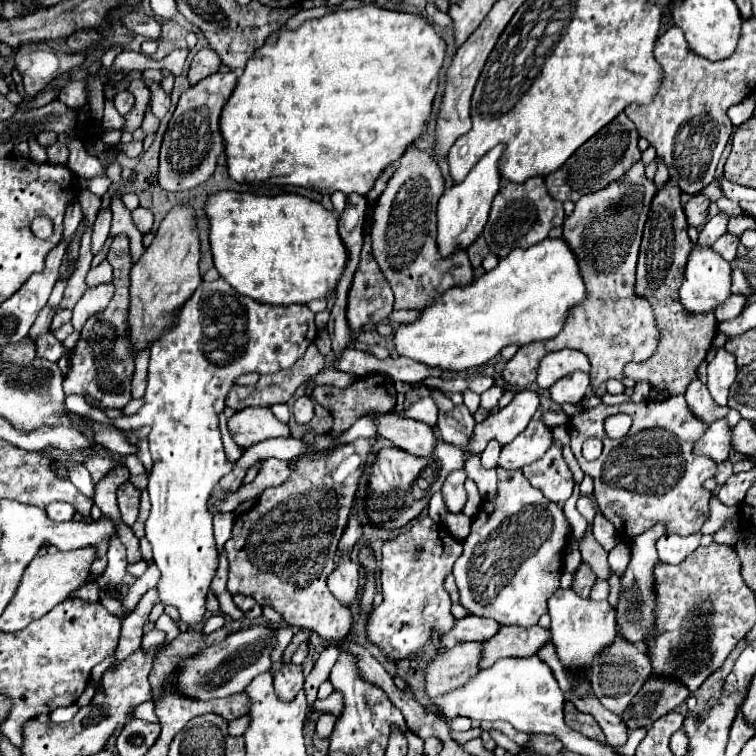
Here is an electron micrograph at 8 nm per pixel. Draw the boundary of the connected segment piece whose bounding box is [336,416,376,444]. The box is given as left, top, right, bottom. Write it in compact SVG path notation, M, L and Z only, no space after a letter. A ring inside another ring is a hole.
M368 416L356 420L346 432L342 432L342 436L336 438L336 444L350 444L356 438L372 438L376 434L376 422Z

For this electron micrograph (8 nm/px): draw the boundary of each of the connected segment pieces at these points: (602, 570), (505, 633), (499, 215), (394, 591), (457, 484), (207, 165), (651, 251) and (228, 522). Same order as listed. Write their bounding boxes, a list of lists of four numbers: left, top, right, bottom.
[[578,526,612,582],[480,626,550,668],[484,178,564,258],[366,516,462,662],[442,470,466,514],[158,70,236,192],[624,182,718,394],[214,514,232,548]]

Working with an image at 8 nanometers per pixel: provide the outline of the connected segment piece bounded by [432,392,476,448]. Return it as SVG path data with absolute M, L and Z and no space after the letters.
M432 392L432 398L436 400L440 414L438 414L438 430L440 430L440 438L454 444L454 446L462 446L466 448L472 430L476 426L474 416L468 412L468 408L464 404L456 406L450 398L442 396L440 392Z

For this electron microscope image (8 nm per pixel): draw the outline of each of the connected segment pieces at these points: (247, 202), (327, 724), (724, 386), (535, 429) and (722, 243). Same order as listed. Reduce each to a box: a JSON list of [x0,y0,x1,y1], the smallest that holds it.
[[204,190,346,306],[316,714,336,738],[708,350,736,406],[498,418,552,470],[714,234,740,262]]

